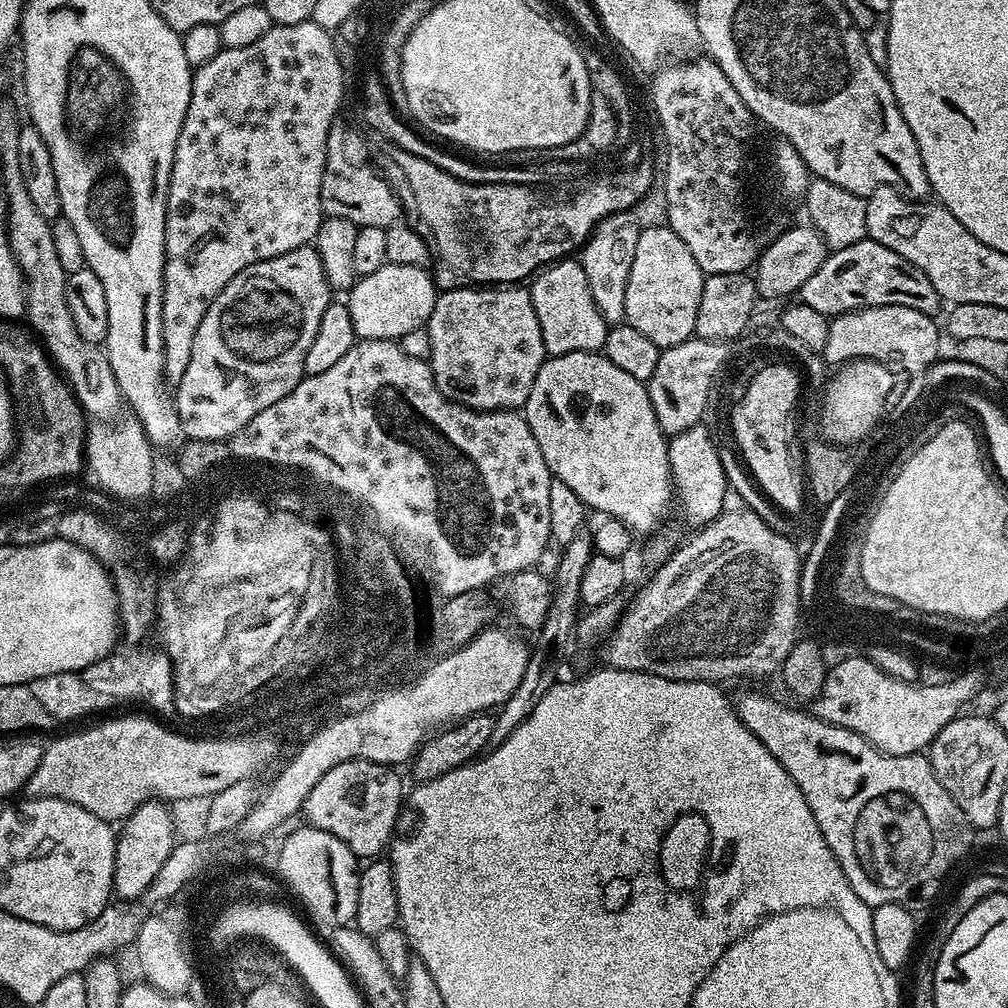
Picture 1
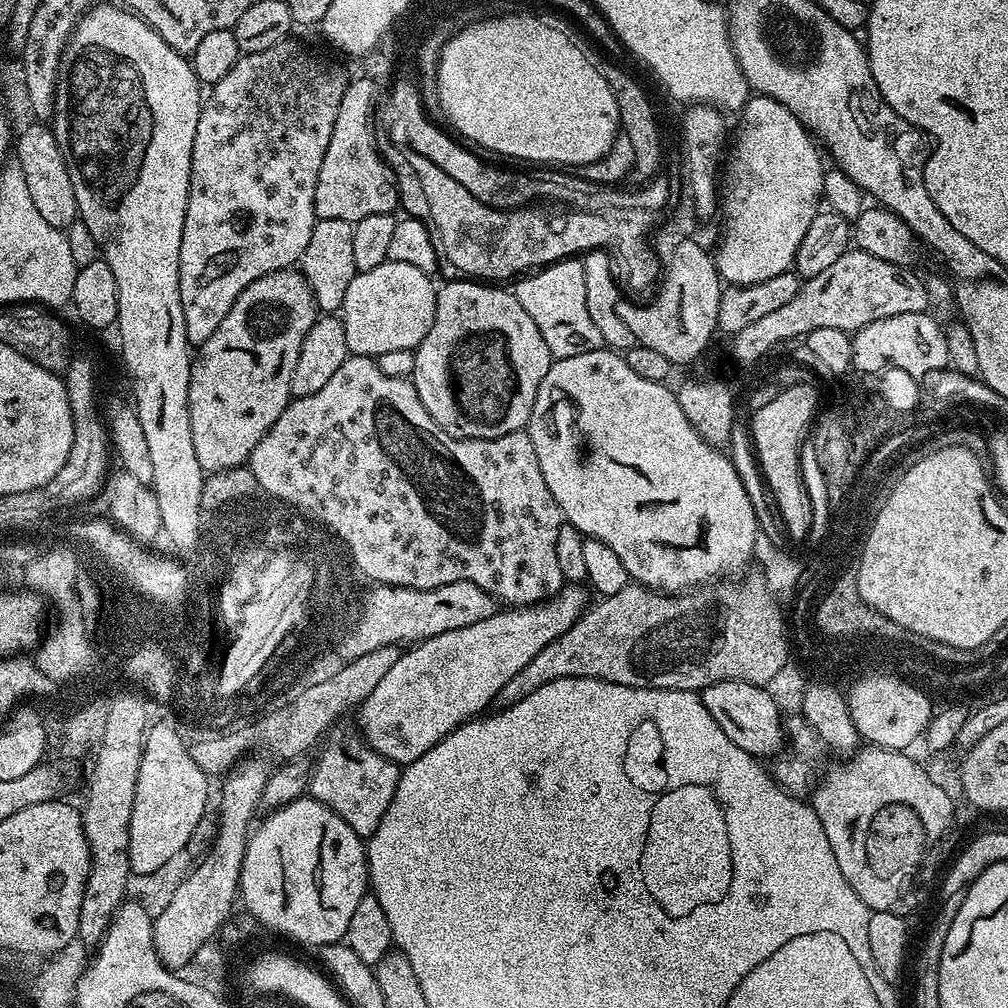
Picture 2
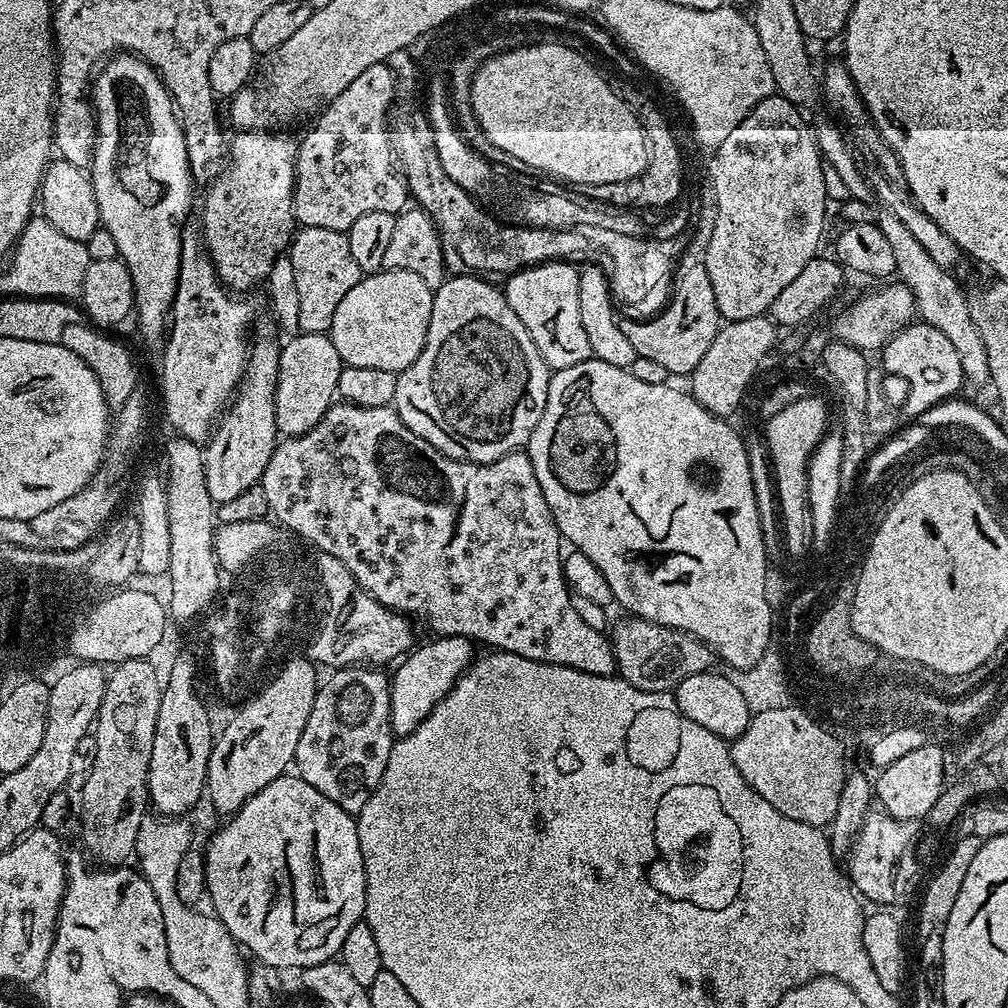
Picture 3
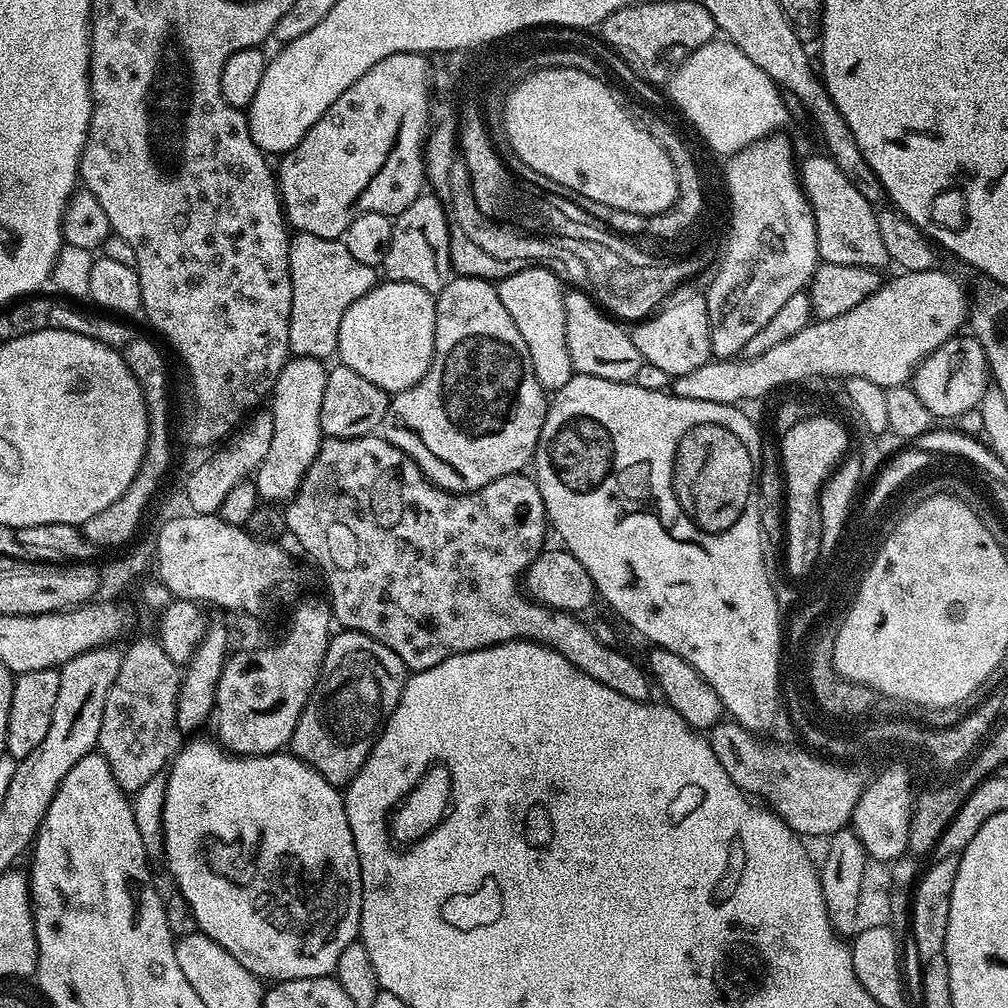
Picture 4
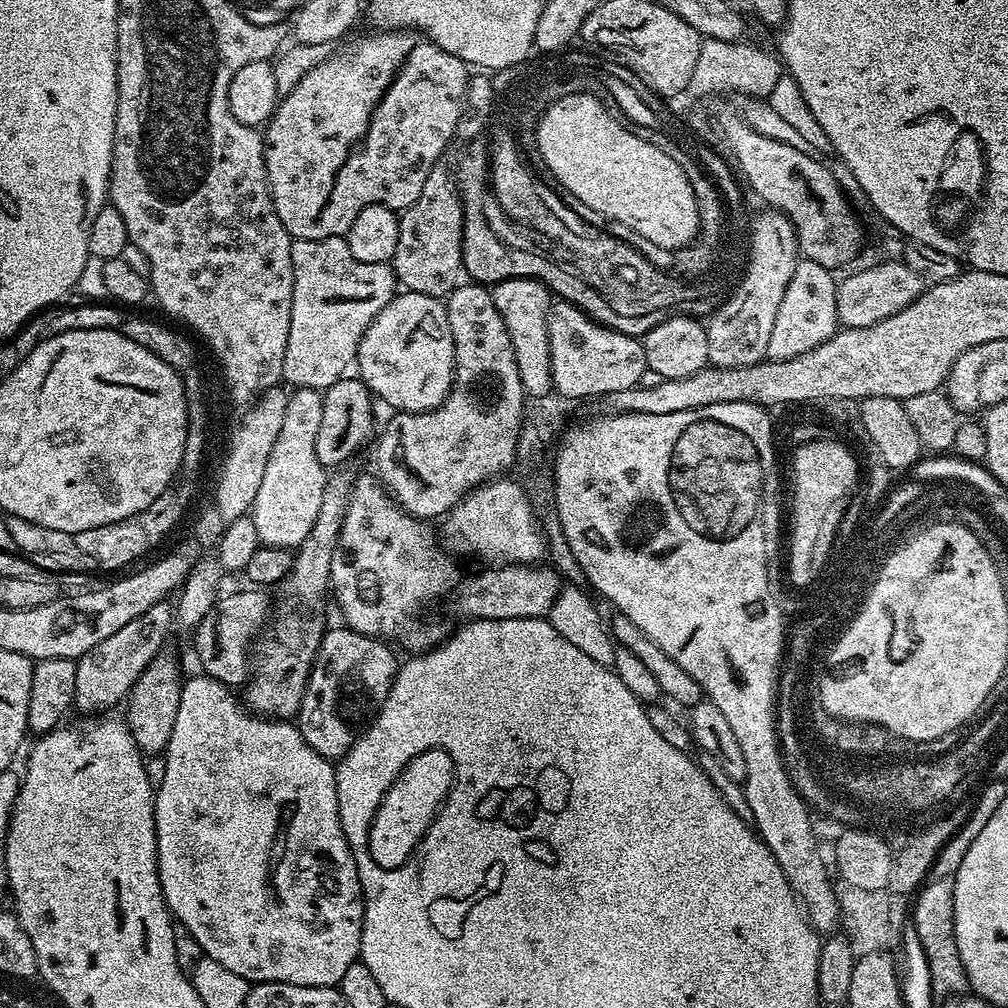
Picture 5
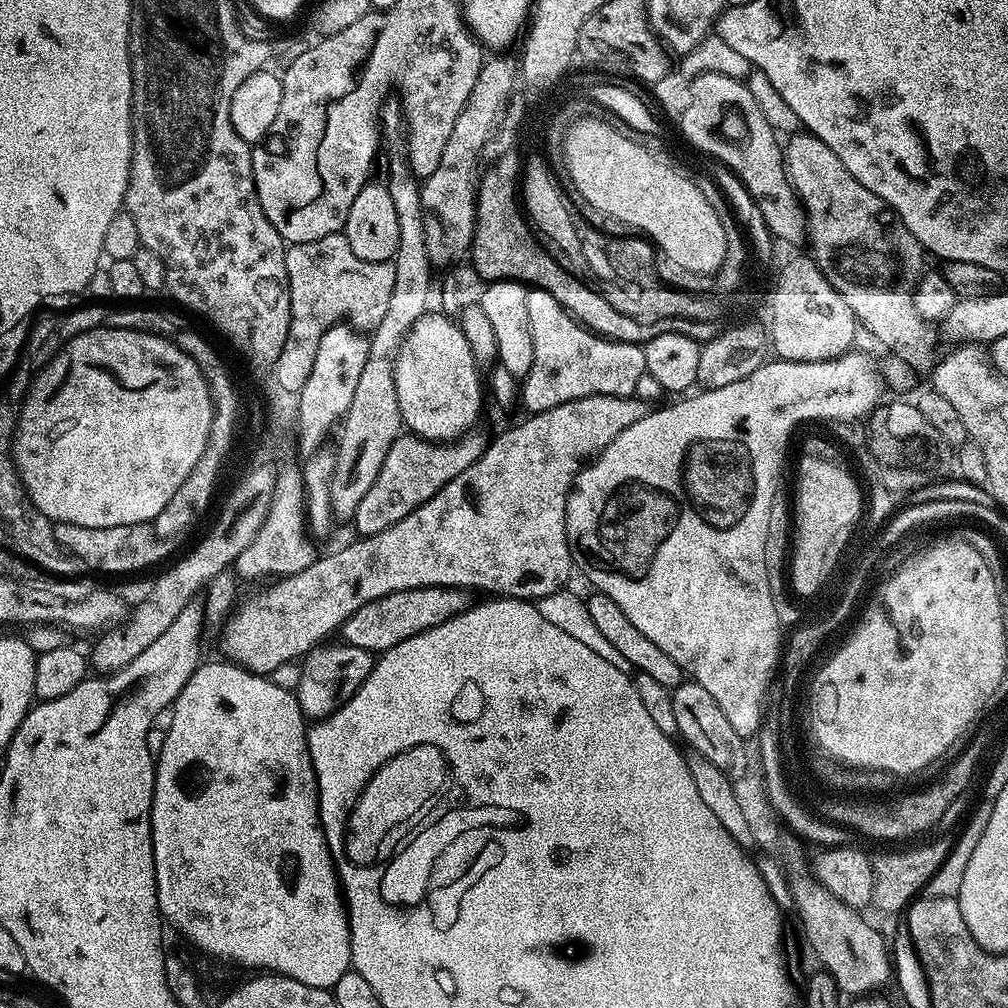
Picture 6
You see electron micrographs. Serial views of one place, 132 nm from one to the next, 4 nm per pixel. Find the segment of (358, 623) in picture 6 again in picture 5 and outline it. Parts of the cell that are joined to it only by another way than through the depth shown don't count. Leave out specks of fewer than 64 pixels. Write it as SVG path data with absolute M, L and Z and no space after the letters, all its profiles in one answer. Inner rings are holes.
M502 564L499 566L485 567L485 572L480 572L477 576L461 579L460 583L456 585L456 591L451 593L450 601L452 600L452 608L460 616L468 616L469 621L473 620L513 620L514 618L530 618L531 620L539 620L547 617L551 610L552 603L558 598L562 589L562 579L560 574L551 566L537 566L534 564Z

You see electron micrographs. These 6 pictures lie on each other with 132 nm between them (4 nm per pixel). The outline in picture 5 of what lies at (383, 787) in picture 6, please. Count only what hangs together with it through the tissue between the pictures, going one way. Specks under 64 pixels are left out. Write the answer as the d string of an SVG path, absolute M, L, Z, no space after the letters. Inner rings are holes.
M431 748L416 755L400 772L390 790L380 800L372 819L371 860L383 869L402 867L414 852L419 840L436 819L437 813L451 792L453 760L441 748Z

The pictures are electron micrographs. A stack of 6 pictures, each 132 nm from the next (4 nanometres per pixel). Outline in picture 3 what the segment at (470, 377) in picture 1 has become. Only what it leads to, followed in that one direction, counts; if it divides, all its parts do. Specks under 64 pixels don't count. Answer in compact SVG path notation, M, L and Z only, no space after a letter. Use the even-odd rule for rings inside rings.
M463 275L445 279L443 286L435 289L422 354L397 375L392 404L402 422L442 454L471 464L493 464L506 454L521 451L534 434L534 426L546 410L550 369L538 354L530 330L522 326L522 318L510 310L503 291L487 284L487 279Z

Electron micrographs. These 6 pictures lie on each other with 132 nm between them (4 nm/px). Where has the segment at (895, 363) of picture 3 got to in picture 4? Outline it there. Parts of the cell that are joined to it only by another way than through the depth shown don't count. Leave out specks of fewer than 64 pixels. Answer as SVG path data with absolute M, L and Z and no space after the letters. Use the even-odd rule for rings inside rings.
M951 336L917 366L910 386L918 394L918 398L922 398L934 418L940 419L941 416L942 419L951 421L967 411L979 409L982 398L990 387L988 359L975 336Z

